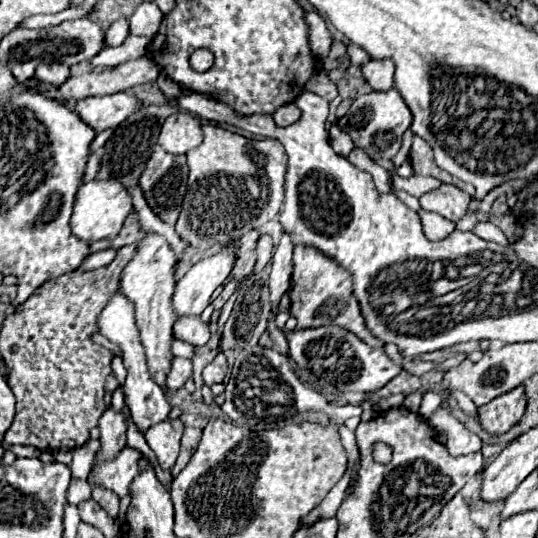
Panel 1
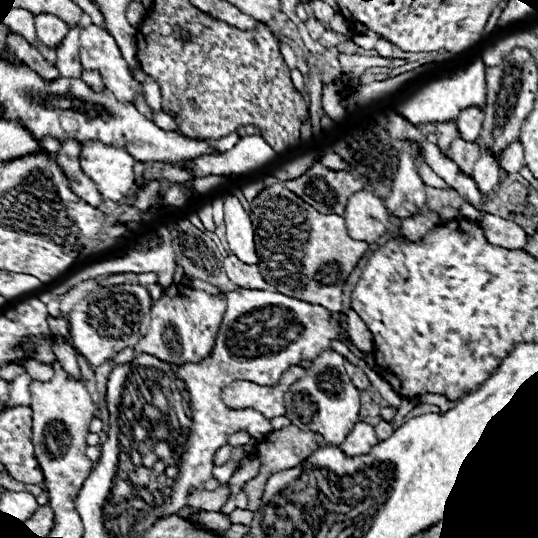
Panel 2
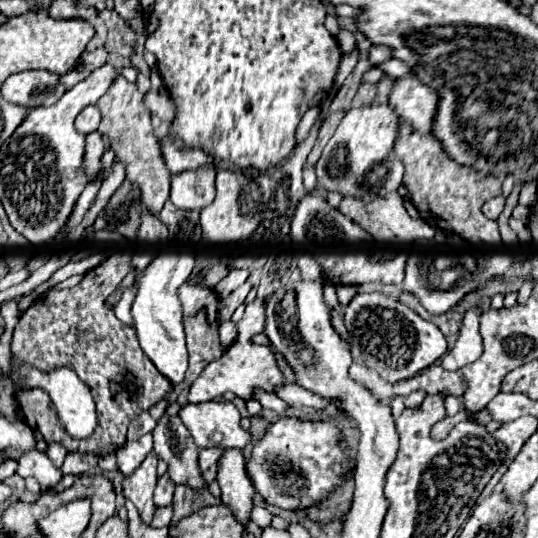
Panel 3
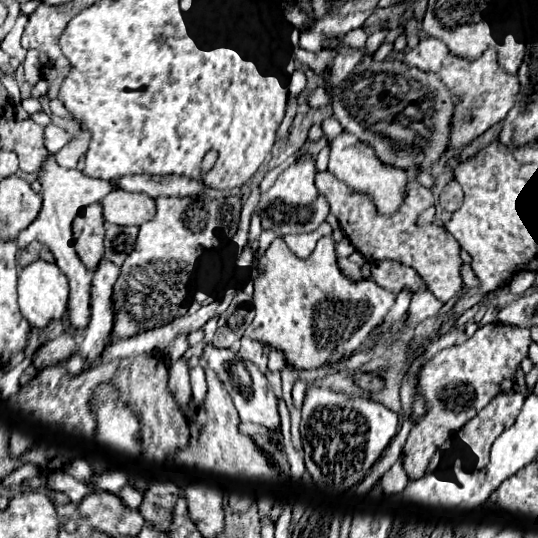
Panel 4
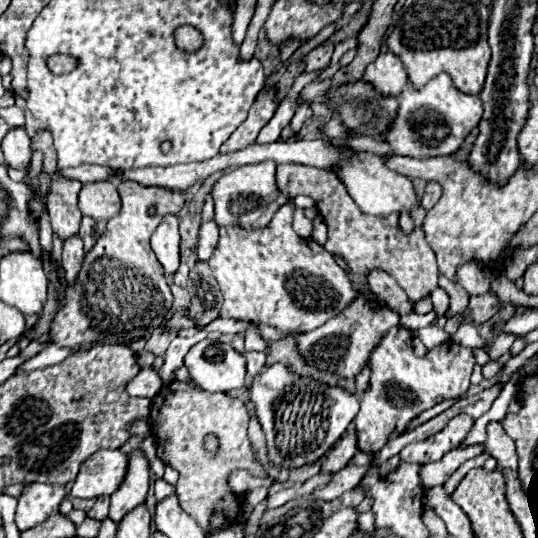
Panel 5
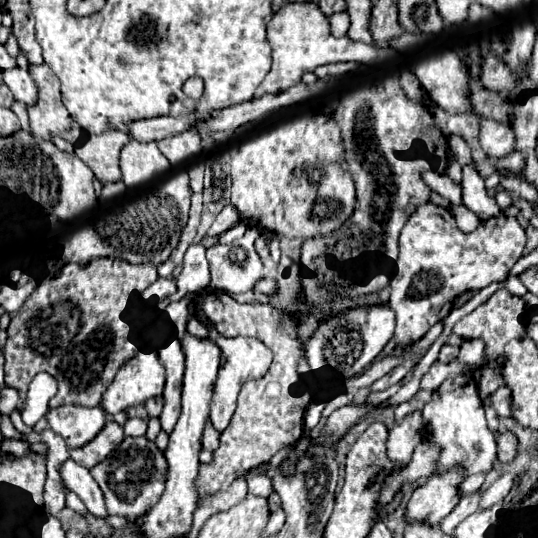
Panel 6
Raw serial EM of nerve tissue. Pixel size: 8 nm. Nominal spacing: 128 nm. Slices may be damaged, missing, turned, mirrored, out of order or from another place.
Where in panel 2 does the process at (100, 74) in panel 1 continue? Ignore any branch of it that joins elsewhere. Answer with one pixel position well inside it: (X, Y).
(446, 132)

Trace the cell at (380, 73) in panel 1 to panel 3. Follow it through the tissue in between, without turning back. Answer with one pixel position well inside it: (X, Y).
(416, 103)

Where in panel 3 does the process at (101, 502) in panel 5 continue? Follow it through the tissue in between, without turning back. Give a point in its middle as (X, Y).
(185, 502)

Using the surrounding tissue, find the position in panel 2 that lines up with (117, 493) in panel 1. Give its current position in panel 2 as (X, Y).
(79, 74)

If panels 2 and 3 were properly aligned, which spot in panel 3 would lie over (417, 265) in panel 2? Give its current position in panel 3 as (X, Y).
(220, 101)

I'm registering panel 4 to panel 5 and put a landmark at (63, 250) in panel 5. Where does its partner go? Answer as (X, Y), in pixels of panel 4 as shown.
(81, 259)

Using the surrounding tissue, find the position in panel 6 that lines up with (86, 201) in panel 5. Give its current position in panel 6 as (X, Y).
(122, 163)

